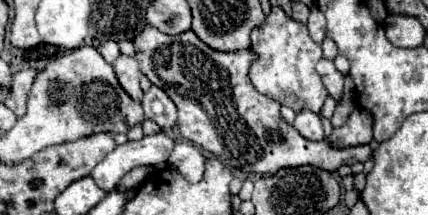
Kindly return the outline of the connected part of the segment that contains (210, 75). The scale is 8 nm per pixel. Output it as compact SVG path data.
M150 25L134 37L134 47L140 71L152 85L164 89L178 107L182 137L214 153L228 167L262 175L300 165L336 171L340 165L364 163L372 157L370 145L334 149L326 139L320 143L304 139L282 119L280 105L250 85L248 67L254 59L250 49L222 53L210 49L192 31L164 35Z

